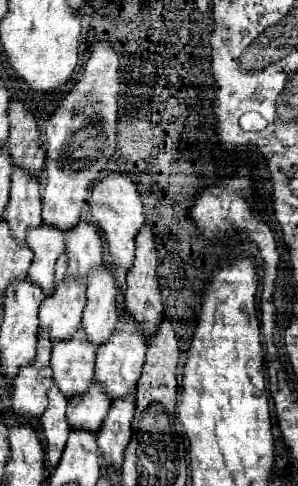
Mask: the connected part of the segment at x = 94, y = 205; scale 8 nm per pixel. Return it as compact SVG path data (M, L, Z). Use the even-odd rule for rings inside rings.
M108 174L108 176L100 178L92 190L90 212L92 212L92 220L100 222L100 228L104 232L104 238L110 248L112 264L116 266L118 272L128 272L132 266L132 260L134 260L134 238L138 234L138 226L142 226L142 222L146 222L136 184L124 174Z

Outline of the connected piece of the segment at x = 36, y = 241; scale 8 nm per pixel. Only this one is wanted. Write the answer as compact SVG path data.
M38 226L30 228L26 234L26 242L34 252L34 260L30 264L28 276L34 280L46 294L54 292L54 264L60 254L64 254L64 234L56 230L56 226Z

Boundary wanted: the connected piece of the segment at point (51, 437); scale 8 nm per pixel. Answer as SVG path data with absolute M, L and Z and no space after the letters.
M52 384L48 390L48 408L40 418L40 426L46 436L46 456L50 466L56 466L60 462L70 434L70 426L66 422L66 406L68 398L58 390L56 384Z

